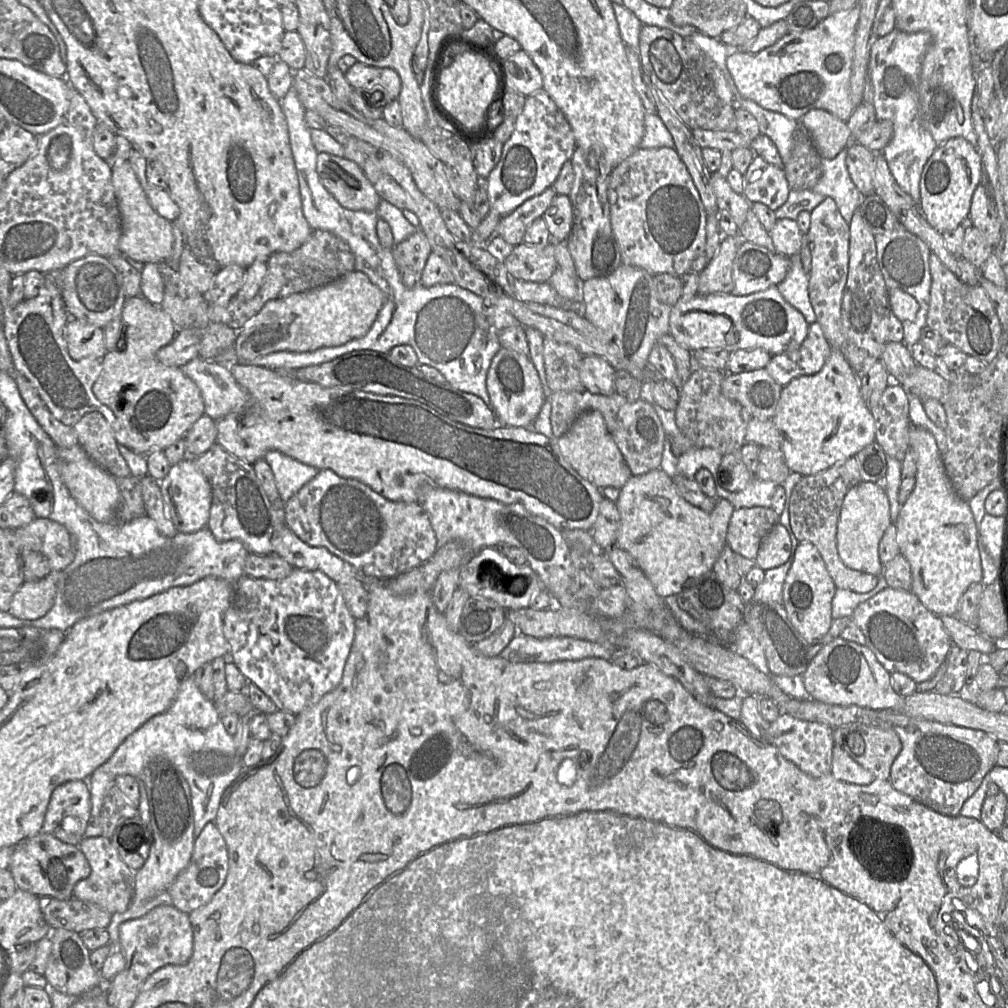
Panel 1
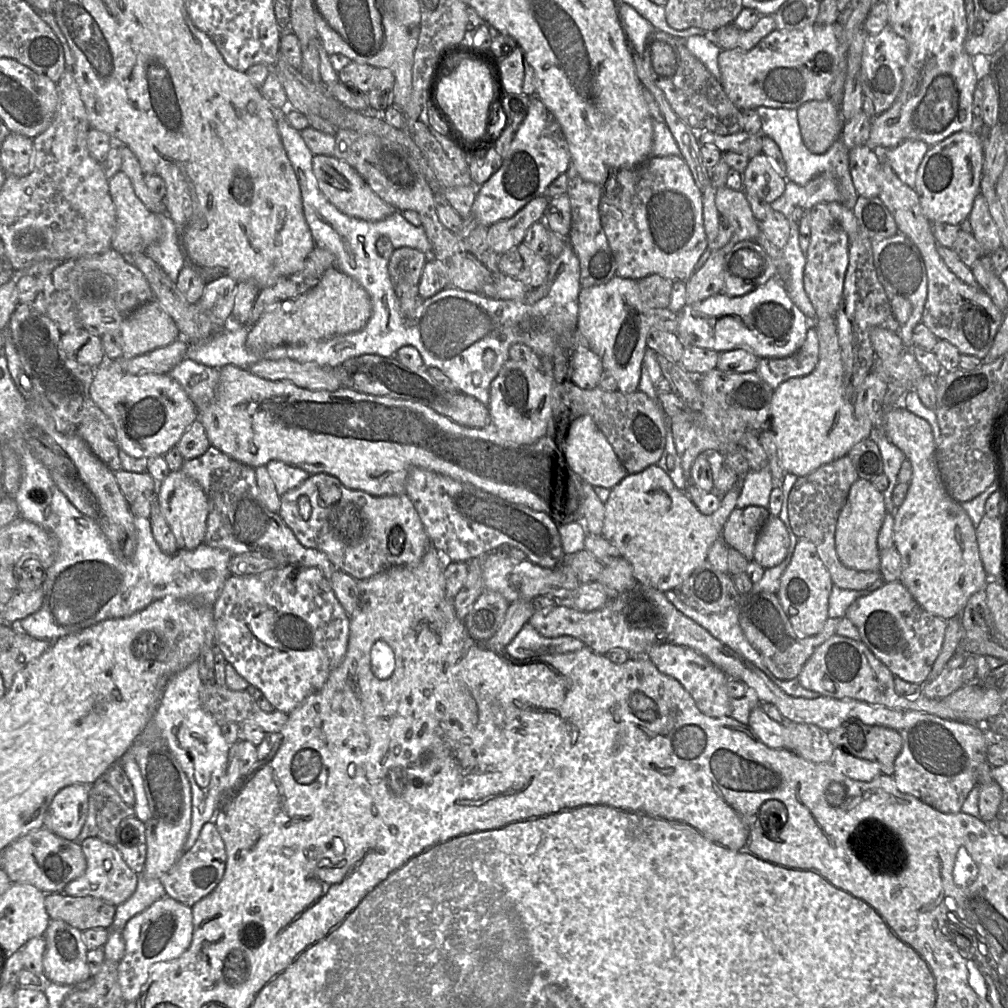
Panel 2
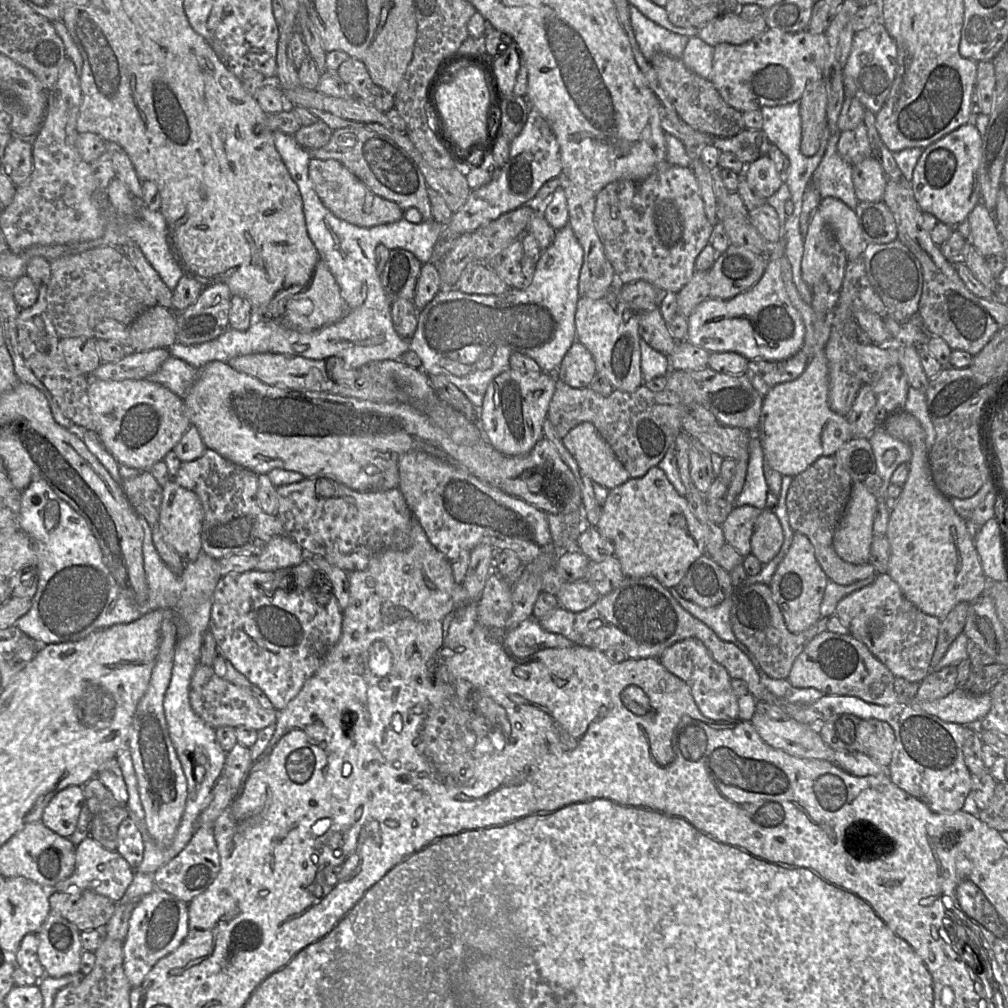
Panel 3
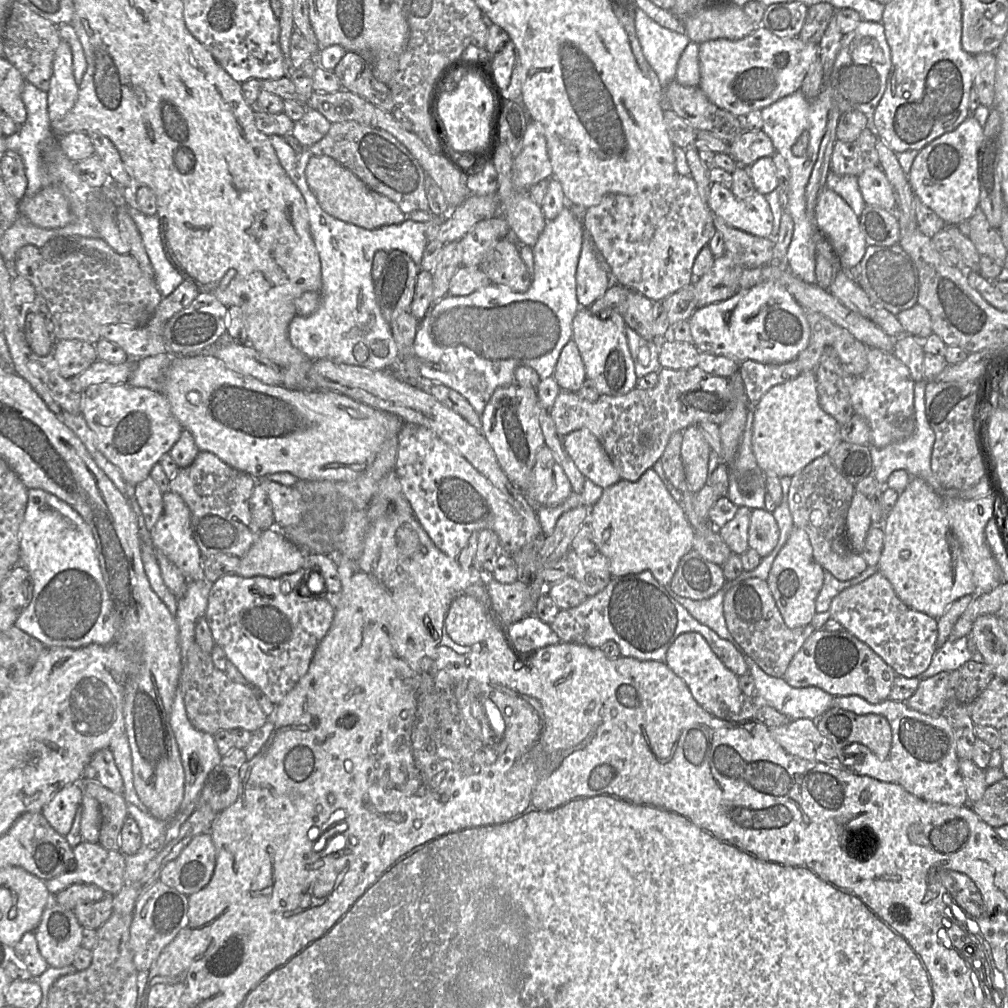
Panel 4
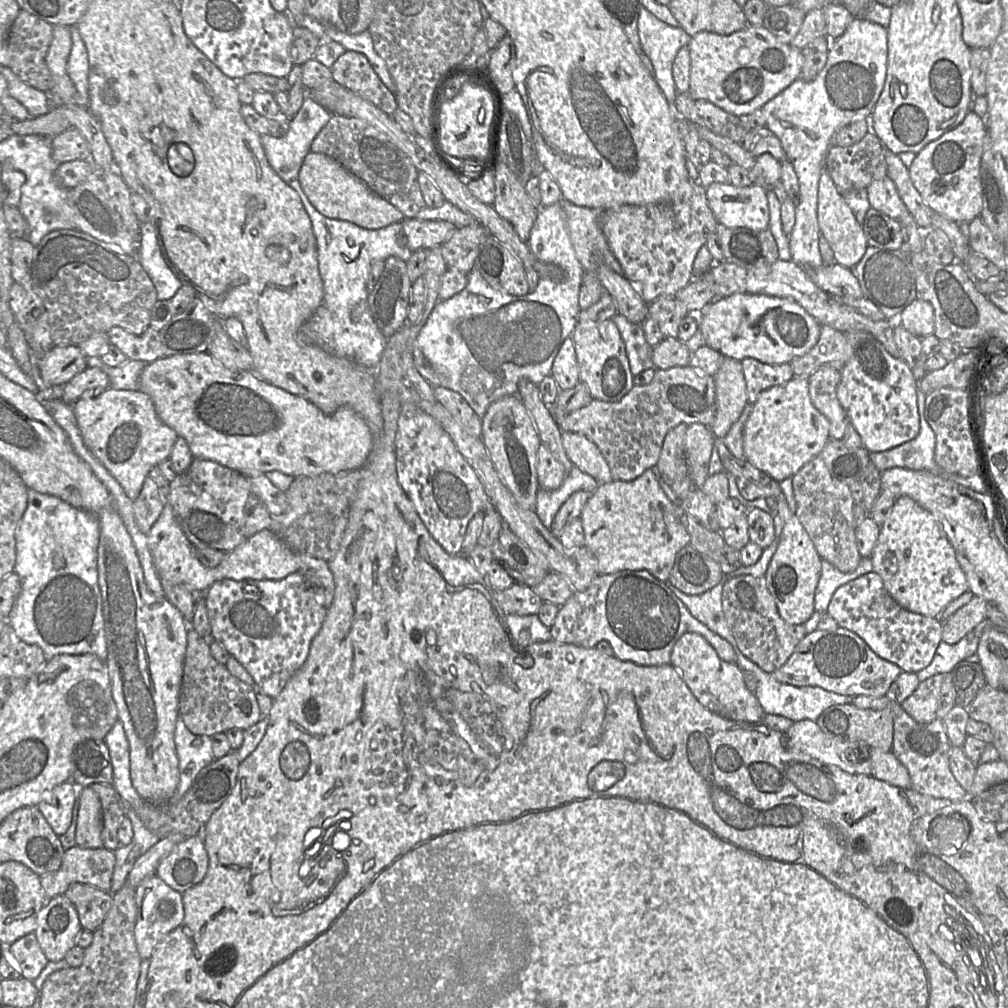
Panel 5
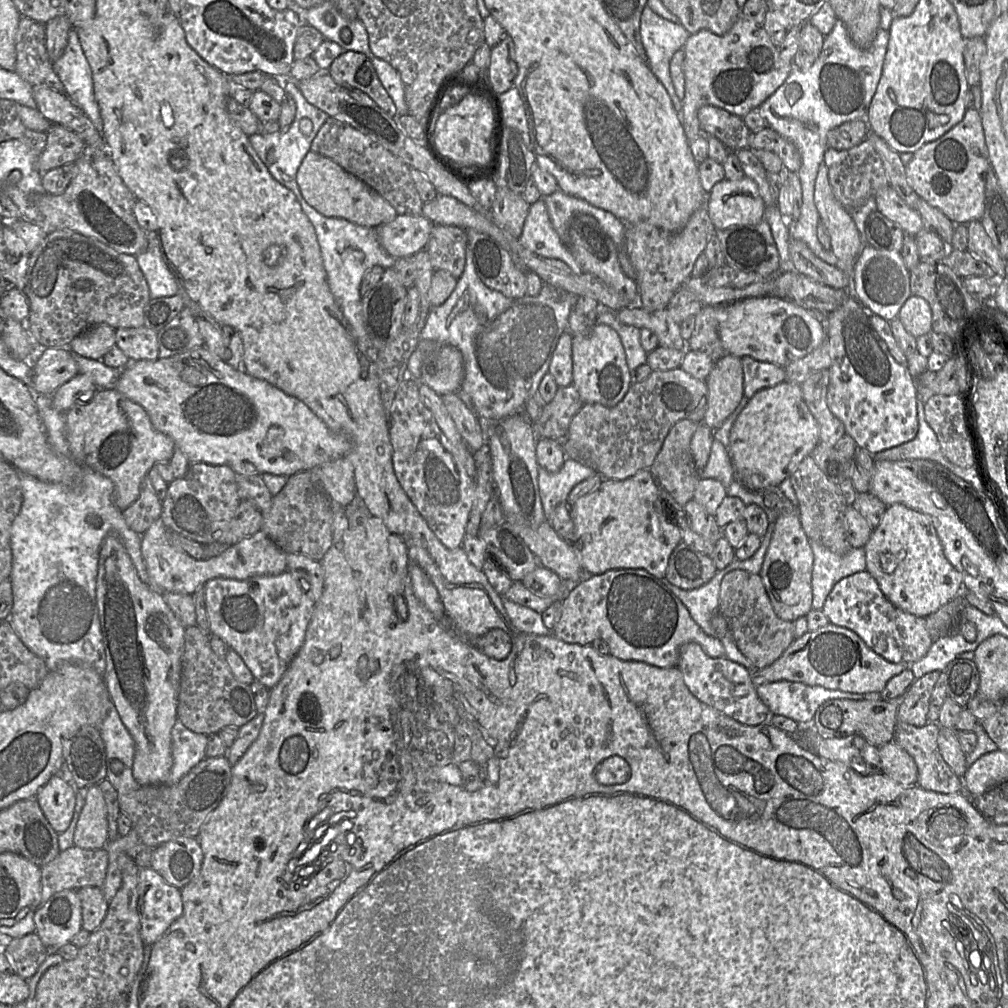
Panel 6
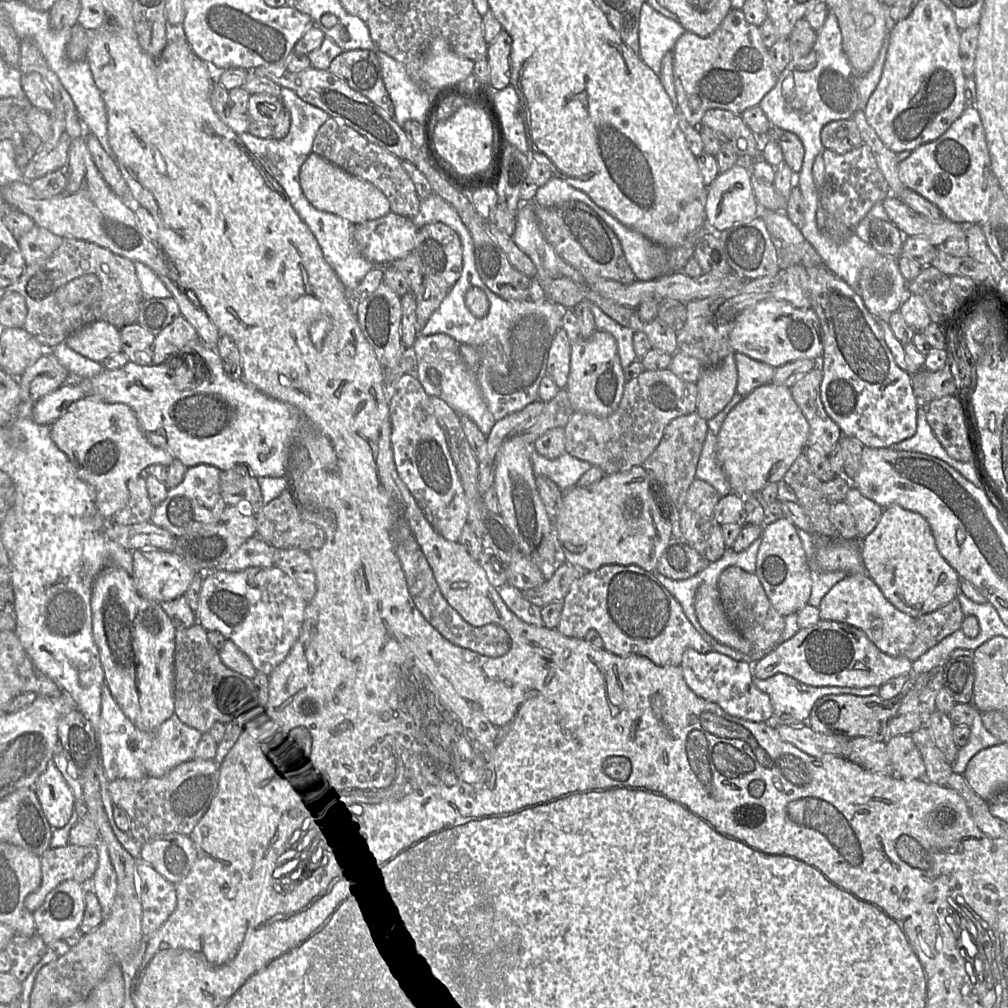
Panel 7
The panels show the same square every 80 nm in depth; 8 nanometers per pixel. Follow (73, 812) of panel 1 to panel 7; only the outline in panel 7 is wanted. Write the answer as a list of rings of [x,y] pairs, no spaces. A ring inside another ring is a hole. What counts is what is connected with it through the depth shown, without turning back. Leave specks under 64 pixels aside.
[[[53,761],[49,762],[33,789],[50,826],[53,829],[64,827],[74,810],[74,796]]]

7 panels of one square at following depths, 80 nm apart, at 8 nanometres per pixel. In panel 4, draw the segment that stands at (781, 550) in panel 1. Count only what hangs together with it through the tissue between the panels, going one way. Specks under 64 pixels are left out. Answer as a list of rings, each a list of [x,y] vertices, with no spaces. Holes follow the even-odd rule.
[[[754,509],[750,516],[748,546],[761,558],[769,555],[778,543],[780,531],[772,513]]]

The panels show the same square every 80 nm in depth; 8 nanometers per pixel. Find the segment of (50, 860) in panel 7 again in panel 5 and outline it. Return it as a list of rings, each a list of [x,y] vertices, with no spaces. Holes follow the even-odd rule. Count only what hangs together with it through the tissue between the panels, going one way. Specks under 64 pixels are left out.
[[[75,845],[64,852],[57,871],[40,876],[44,894],[47,899],[52,899],[64,894],[73,883],[90,884],[109,892],[115,861],[112,850]]]

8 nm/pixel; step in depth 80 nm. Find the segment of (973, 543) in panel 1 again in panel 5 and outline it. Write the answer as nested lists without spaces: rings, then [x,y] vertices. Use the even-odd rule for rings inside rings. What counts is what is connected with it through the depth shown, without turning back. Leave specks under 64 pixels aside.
[[[908,496],[896,498],[890,514],[880,525],[870,559],[872,572],[882,578],[892,599],[913,613],[938,618],[954,599],[969,590],[966,576],[942,526],[942,519]]]

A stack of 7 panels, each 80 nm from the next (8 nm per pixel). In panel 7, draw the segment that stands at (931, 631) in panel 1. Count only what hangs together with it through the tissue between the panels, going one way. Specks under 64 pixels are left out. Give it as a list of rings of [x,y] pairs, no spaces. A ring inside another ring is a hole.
[[[867,573],[847,575],[836,583],[821,600],[818,609],[821,620],[862,630],[880,651],[893,657],[901,656],[915,639],[916,619],[895,608]]]

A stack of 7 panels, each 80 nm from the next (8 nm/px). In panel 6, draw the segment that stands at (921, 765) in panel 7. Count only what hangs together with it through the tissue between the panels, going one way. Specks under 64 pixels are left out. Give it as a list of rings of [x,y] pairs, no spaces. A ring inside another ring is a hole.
[[[895,741],[878,747],[881,773],[904,786],[914,786],[918,780],[918,768],[912,756]]]

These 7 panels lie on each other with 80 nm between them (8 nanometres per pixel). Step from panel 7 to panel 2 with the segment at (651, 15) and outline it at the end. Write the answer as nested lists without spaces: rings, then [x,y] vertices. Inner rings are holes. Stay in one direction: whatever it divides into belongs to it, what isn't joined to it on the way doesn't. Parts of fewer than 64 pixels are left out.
[[[624,2],[618,4],[618,14],[632,51],[641,56],[647,37],[657,29],[632,6]]]

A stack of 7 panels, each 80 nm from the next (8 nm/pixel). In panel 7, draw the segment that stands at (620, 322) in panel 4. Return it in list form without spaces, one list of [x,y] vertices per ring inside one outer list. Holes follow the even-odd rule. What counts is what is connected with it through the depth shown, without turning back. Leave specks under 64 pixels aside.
[[[595,330],[585,341],[573,343],[570,353],[570,372],[565,389],[575,412],[598,417],[611,415],[619,406],[626,384],[617,342],[608,332]]]

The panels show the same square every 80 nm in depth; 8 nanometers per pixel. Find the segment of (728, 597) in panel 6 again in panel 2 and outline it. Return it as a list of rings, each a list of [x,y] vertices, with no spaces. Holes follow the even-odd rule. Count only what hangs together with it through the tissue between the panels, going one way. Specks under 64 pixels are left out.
[[[752,592],[740,595],[739,623],[749,643],[761,654],[768,670],[778,679],[797,678],[815,649],[836,635],[838,618],[828,618],[822,631],[810,637],[798,636],[789,622],[777,594]]]

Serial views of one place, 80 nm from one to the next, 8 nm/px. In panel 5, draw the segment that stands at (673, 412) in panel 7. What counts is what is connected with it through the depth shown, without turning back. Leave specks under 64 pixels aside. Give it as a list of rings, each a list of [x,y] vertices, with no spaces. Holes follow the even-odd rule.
[[[691,366],[657,369],[648,385],[633,385],[618,402],[593,399],[588,405],[575,410],[557,424],[562,432],[575,432],[590,439],[601,451],[613,480],[632,481],[658,462],[667,433],[680,423],[700,423],[710,426],[716,414],[716,391],[714,377]]]

